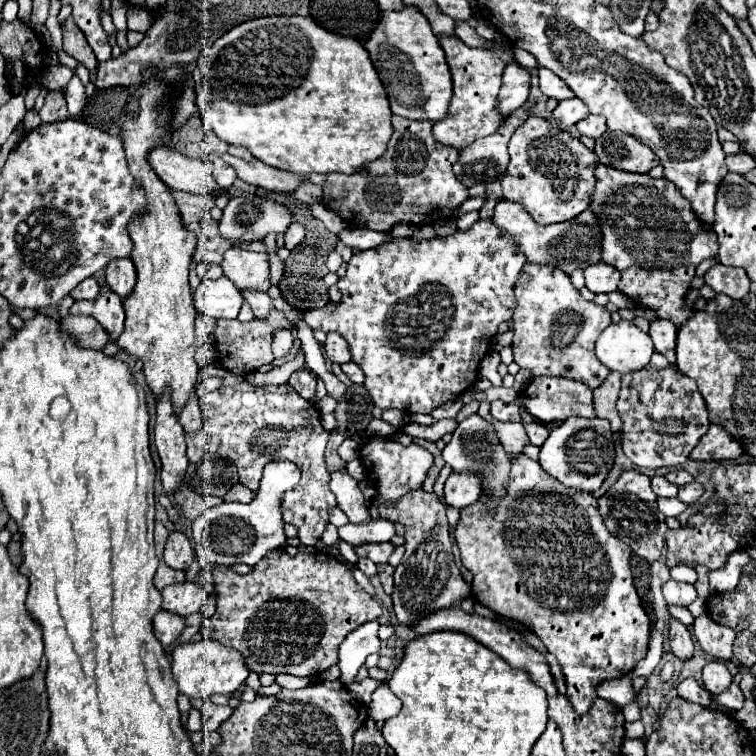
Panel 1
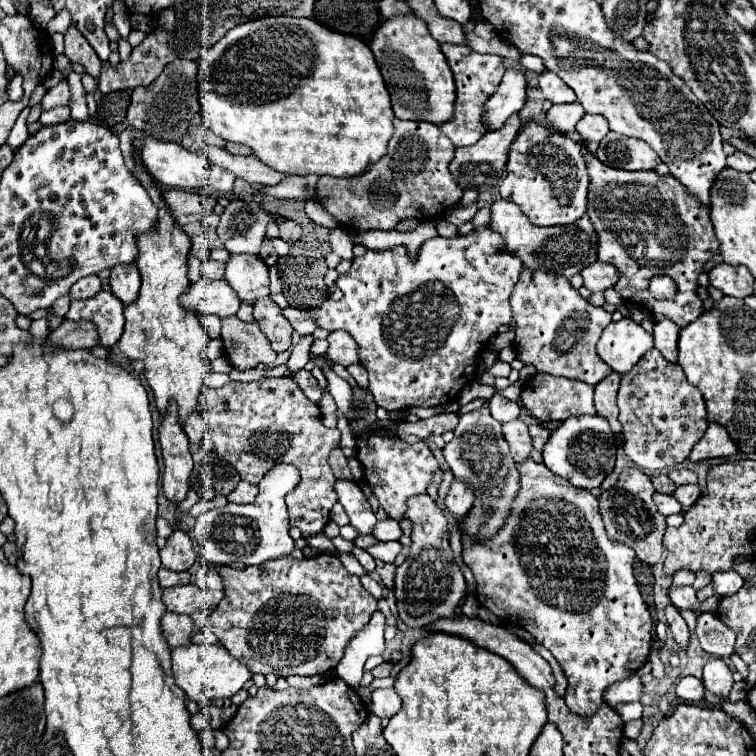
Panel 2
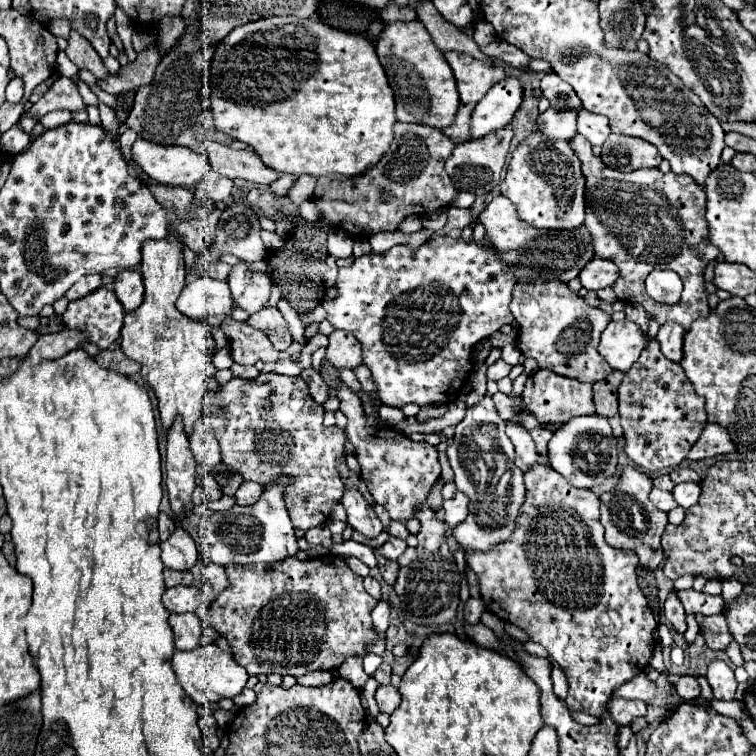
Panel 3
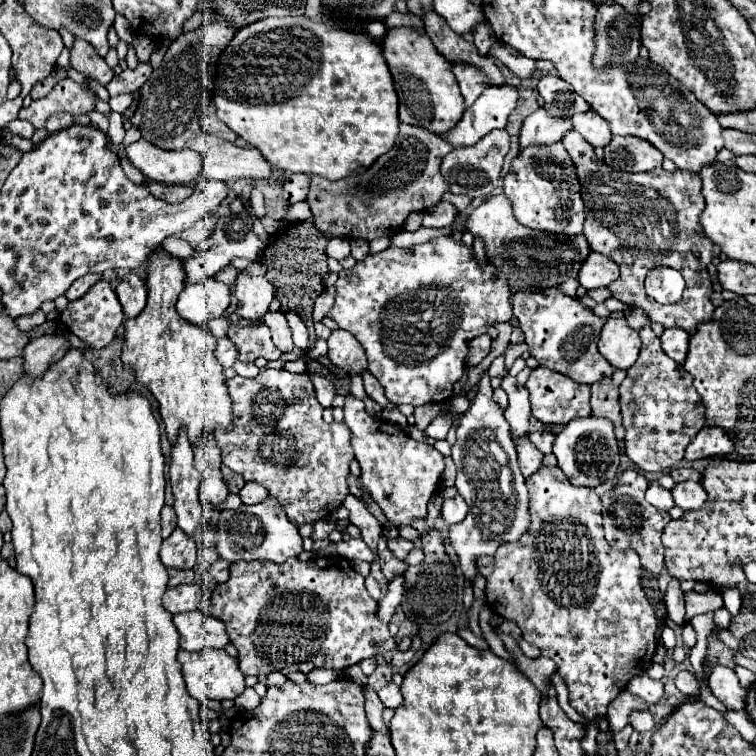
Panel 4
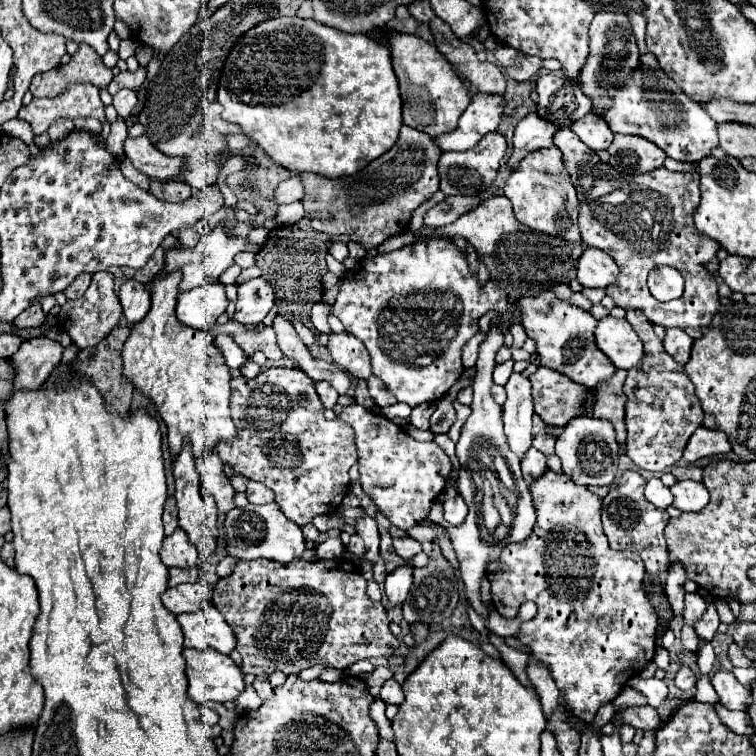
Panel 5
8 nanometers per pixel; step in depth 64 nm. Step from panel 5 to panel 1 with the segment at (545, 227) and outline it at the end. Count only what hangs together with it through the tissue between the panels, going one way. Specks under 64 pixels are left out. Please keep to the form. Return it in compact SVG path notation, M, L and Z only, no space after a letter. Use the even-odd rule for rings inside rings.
M530 116L508 144L510 164L502 178L502 198L522 204L534 222L546 226L566 222L584 212L594 192L594 166L598 158L578 138L552 126L546 118Z

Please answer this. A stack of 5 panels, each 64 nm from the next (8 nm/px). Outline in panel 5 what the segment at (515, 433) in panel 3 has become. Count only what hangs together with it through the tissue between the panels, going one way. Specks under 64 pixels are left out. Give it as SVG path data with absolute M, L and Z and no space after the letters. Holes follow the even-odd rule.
M530 448L526 452L526 456L522 458L522 474L526 484L530 486L530 482L534 482L534 478L540 478L544 472L548 470L546 466L546 456L534 448Z

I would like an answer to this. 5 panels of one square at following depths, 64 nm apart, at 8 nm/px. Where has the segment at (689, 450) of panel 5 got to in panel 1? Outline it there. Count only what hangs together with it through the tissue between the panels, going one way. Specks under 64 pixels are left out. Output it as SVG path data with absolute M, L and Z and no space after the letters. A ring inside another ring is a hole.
M710 424L708 432L690 452L690 460L736 460L740 456L742 446L718 424Z

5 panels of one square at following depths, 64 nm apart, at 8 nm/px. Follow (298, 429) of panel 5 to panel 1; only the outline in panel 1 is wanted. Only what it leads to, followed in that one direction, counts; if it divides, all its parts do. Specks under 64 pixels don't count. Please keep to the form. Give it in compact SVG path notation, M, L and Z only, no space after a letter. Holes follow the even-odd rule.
M242 382L206 392L200 398L200 406L204 428L210 432L210 452L236 464L240 484L256 492L264 466L274 458L290 460L302 470L298 486L282 498L282 512L284 522L298 528L300 542L314 546L328 524L328 510L336 506L336 498L330 490L330 472L324 462L324 452L332 432L324 430L320 424L320 412L314 404L300 398L288 384L254 386Z

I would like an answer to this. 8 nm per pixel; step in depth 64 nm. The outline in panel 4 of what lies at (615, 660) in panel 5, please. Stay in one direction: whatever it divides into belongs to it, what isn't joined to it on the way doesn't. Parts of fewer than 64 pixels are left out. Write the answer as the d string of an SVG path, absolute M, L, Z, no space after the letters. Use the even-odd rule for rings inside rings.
M548 466L532 474L526 486L530 492L530 530L518 542L502 544L494 556L478 560L478 570L488 582L488 606L498 616L514 620L522 630L522 638L538 646L540 656L556 662L556 672L570 690L570 706L586 720L592 720L604 716L608 704L624 686L650 668L656 650L658 620L640 586L642 564L638 554L634 550L612 550L604 540L602 502L596 492L570 484L562 470Z

